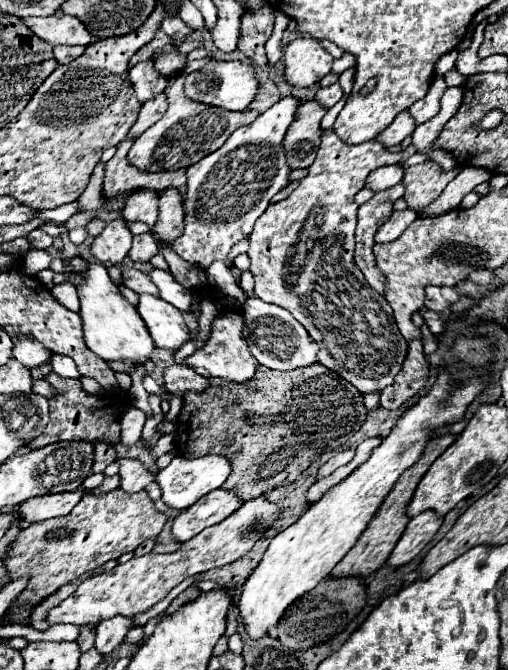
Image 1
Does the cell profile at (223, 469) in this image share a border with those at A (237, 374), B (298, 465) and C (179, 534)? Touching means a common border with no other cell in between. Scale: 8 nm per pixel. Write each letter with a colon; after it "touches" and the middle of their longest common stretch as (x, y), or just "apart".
A: apart
B: touches (209, 454)
C: touches (203, 496)

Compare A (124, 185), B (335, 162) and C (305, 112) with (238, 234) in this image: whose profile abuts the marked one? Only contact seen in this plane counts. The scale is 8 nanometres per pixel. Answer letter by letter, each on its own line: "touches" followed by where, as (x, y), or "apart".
A: touches (186, 183)
B: touches (256, 220)
C: touches (284, 137)

